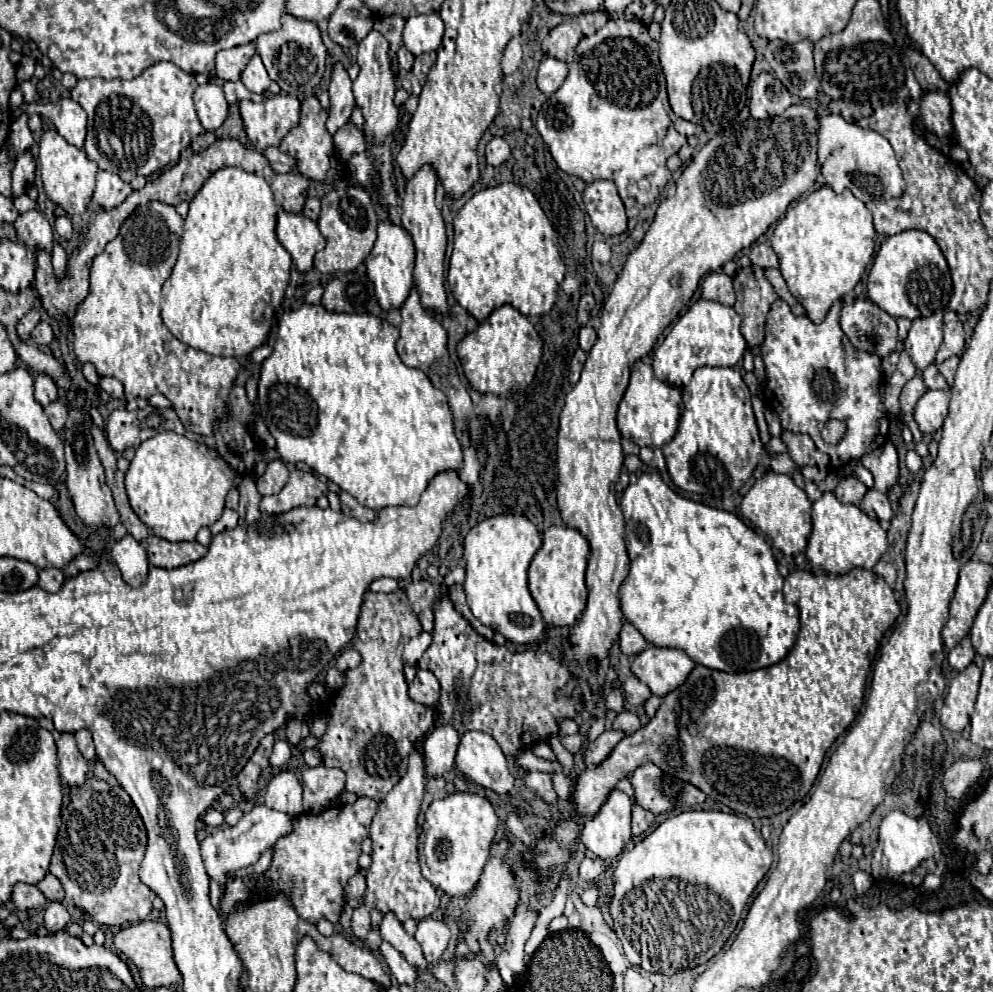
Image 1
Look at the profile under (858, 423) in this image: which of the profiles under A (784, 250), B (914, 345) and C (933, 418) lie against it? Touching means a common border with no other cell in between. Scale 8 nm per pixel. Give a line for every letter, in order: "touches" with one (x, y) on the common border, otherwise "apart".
A: touches (824, 317)
B: apart
C: apart

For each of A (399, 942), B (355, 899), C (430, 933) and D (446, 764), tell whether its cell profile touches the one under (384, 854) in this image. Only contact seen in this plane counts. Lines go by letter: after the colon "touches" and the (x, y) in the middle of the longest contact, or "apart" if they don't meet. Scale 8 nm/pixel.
A: touches (394, 914)
B: touches (365, 891)
C: touches (425, 917)
D: touches (423, 764)

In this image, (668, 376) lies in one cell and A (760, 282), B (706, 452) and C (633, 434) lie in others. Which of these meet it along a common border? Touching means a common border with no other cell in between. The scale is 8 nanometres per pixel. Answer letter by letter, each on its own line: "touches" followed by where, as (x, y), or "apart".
A: touches (740, 326)
B: touches (709, 365)
C: touches (664, 381)

